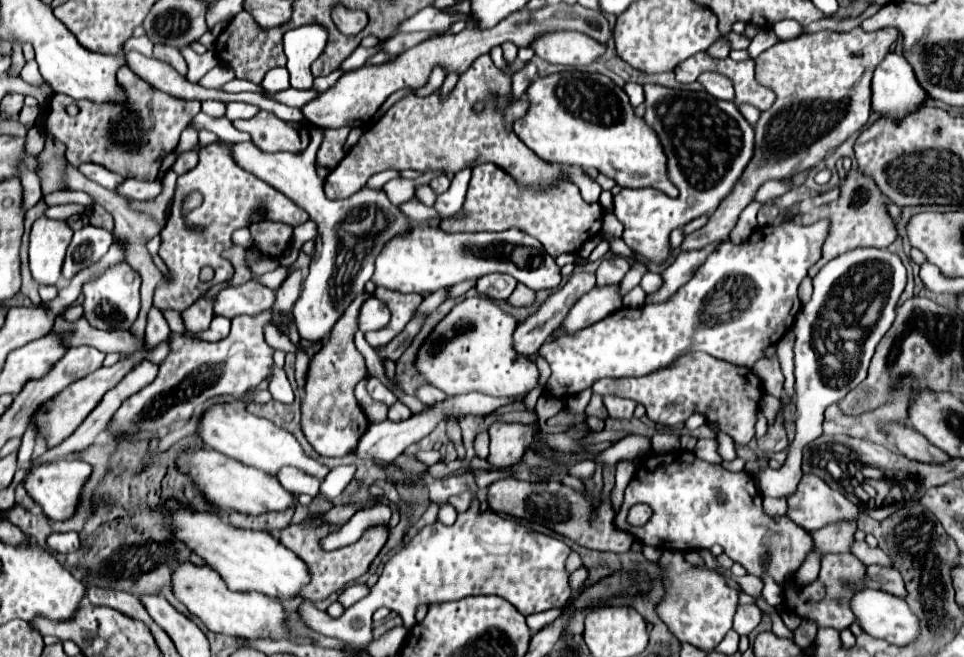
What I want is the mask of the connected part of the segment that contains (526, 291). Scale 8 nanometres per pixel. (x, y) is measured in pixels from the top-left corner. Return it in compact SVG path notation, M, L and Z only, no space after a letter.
M517 283L513 295L509 297L509 301L511 301L513 305L529 305L529 303L533 303L533 299L535 299L535 291L529 289L529 287L523 285L523 283Z

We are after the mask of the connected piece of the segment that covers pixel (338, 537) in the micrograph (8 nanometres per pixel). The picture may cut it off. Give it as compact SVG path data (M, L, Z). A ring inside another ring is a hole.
M377 505L369 509L359 509L345 525L341 525L337 531L325 535L321 539L321 547L325 551L333 551L345 545L355 543L367 529L377 525L387 525L391 519L391 507L389 505Z

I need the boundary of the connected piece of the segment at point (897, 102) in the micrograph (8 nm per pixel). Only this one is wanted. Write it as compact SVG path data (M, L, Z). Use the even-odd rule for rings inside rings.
M887 53L873 73L873 109L885 117L903 117L917 109L927 93L917 85L911 65L897 53Z

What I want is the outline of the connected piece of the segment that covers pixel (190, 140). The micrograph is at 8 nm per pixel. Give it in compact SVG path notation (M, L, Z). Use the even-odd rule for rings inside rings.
M187 127L181 133L180 140L176 148L177 153L180 155L184 152L185 149L192 149L197 143L198 132L191 127Z

